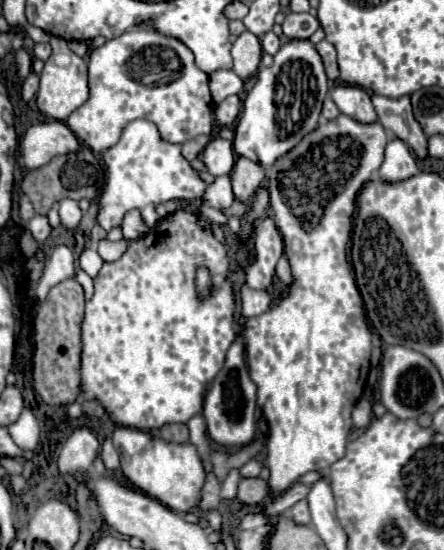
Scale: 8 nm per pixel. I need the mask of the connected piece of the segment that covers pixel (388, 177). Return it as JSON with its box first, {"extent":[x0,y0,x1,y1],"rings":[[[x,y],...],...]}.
{"extent":[378,138,420,184],"rings":[[[398,138],[390,140],[384,152],[384,162],[378,170],[378,176],[382,178],[382,182],[388,182],[388,184],[402,182],[416,176],[418,172],[420,170],[418,170],[416,158],[408,150],[408,146],[404,146],[404,142],[400,142]]]}

